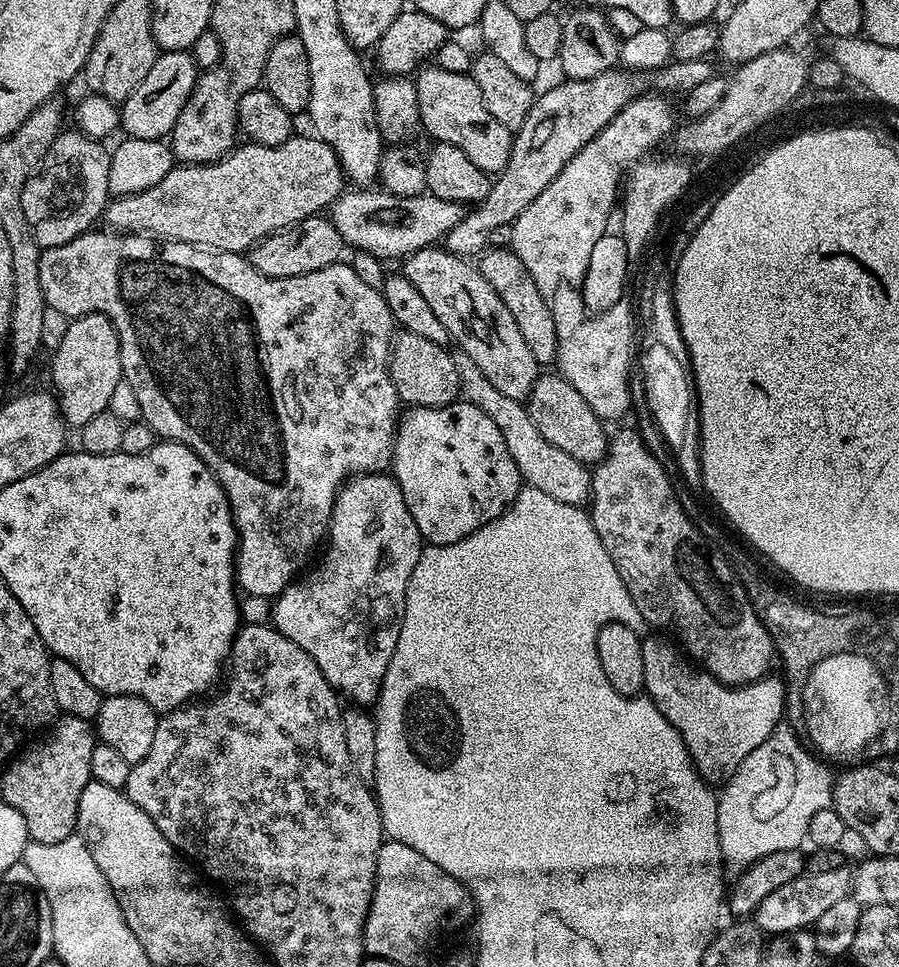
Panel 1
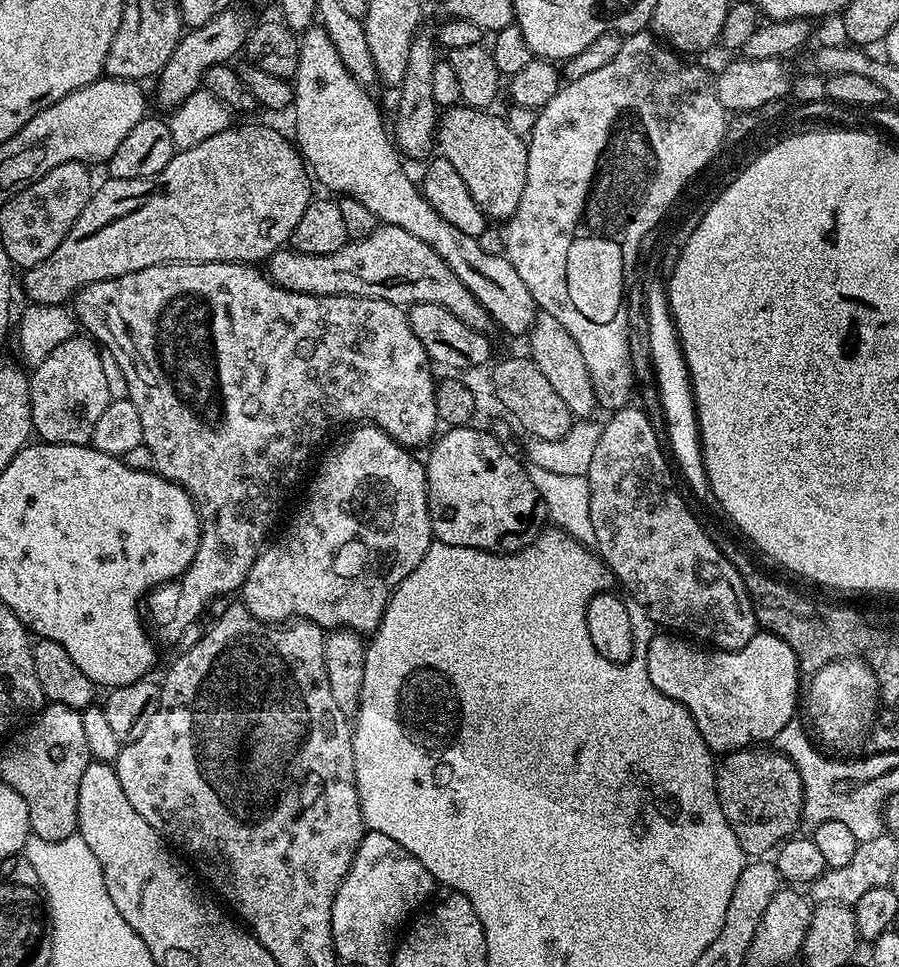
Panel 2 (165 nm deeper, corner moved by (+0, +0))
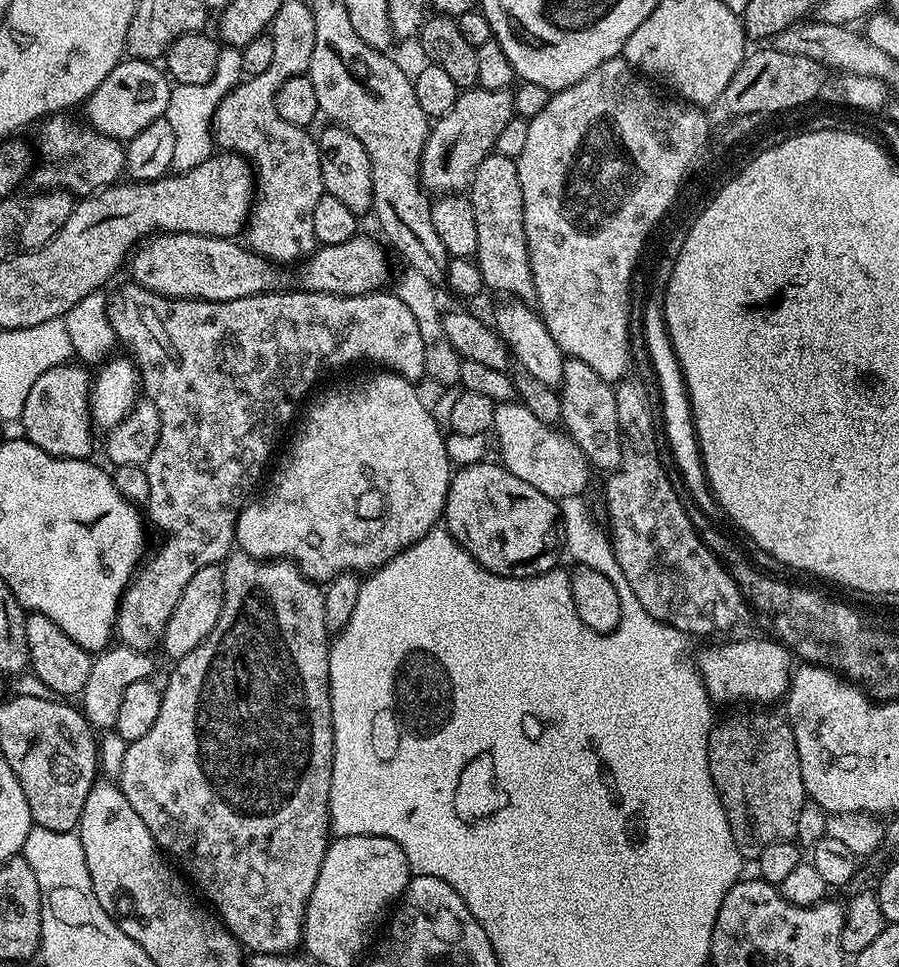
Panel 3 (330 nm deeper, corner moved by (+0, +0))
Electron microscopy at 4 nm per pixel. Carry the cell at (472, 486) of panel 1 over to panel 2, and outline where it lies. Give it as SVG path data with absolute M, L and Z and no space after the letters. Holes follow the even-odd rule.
M452 426L444 431L435 437L426 459L433 537L441 544L501 554L533 544L538 535L532 529L538 497L525 465L507 456L490 433L479 432L476 426ZM507 536L512 540L504 540Z

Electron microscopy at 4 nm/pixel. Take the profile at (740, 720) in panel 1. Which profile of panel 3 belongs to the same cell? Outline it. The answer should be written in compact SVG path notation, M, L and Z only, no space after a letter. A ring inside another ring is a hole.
M772 638L764 640L732 640L729 644L716 644L713 648L704 648L700 657L695 657L696 671L699 672L702 682L708 691L708 697L717 705L724 704L727 700L757 700L757 705L772 706L775 700L783 701L788 695L788 686L792 683L793 665L788 665L790 660L789 649Z

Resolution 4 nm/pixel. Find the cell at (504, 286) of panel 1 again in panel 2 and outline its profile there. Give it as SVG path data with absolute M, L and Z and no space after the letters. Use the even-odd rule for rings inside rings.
M540 312L536 321L532 323L532 328L526 333L527 340L527 355L536 363L538 370L542 370L546 382L550 382L550 387L558 394L558 398L562 398L562 402L566 402L566 406L572 411L573 417L591 417L592 411L597 411L598 405L594 398L593 387L590 386L590 372L586 370L586 361L582 359L582 350L578 350L578 342L574 342L574 338L570 338L570 333L564 329L562 322L558 322L558 318L554 318L550 314Z

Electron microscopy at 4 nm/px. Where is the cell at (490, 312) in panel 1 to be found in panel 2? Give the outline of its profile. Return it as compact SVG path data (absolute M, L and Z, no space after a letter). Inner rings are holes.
M380 224L366 238L349 240L330 254L302 254L285 246L268 257L266 275L272 283L302 294L365 296L401 306L437 304L450 310L454 318L462 318L462 322L474 330L487 333L490 328L488 312L482 302L462 286L458 274L454 274L426 242L398 226Z

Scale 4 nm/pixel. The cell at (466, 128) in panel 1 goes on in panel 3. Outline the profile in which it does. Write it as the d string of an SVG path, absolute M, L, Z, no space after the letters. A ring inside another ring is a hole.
M493 154L477 166L466 192L474 210L474 226L478 229L478 246L474 263L489 292L501 292L504 298L528 302L536 295L530 270L530 254L524 225L522 182L518 182L516 161L511 156Z

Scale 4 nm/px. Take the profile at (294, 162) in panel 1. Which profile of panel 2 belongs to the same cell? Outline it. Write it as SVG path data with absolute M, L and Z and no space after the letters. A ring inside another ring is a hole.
M237 123L231 128L222 130L222 134L214 134L214 138L206 138L198 146L181 148L177 150L166 162L166 166L158 174L147 176L146 178L111 178L105 179L105 184L97 183L95 185L90 202L86 202L86 210L78 214L78 222L70 226L70 234L62 238L62 246L46 258L46 262L38 262L38 266L27 269L24 276L24 292L27 298L34 304L64 304L71 301L76 293L84 287L85 284L102 282L110 278L118 278L122 274L130 274L138 270L146 270L155 264L251 264L267 261L269 256L280 251L291 241L292 231L298 226L298 221L302 214L306 214L308 205L314 199L314 180L308 171L308 165L303 156L300 155L300 149L291 139L288 140L276 128L267 128L264 124L240 124Z

